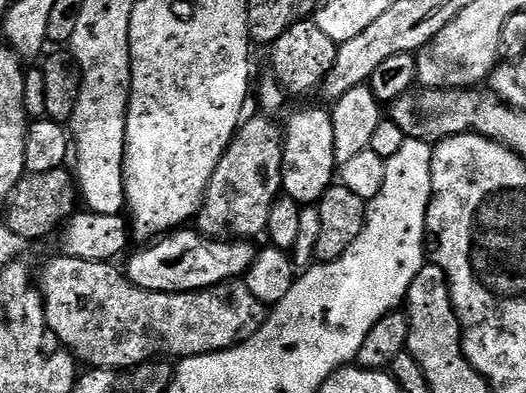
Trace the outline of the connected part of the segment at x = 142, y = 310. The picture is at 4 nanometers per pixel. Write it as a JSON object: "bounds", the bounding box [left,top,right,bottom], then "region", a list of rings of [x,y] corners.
{"bounds":[38,254,266,372],"region":[[[57,254],[57,259],[52,259],[45,265],[41,271],[38,271],[38,290],[40,296],[44,298],[44,322],[47,330],[52,331],[61,339],[63,346],[71,354],[75,355],[81,364],[89,368],[106,367],[109,371],[119,372],[120,367],[135,369],[157,357],[168,357],[164,355],[176,355],[175,357],[187,357],[190,355],[209,355],[215,351],[225,351],[227,347],[234,347],[238,343],[243,343],[249,339],[263,325],[266,318],[266,305],[259,300],[247,287],[244,281],[233,281],[231,283],[219,283],[213,287],[208,287],[204,291],[183,291],[182,293],[162,293],[161,291],[151,291],[142,289],[134,285],[123,270],[120,271],[111,262],[100,262],[98,260],[80,260],[78,257],[68,256],[66,254]]]}

